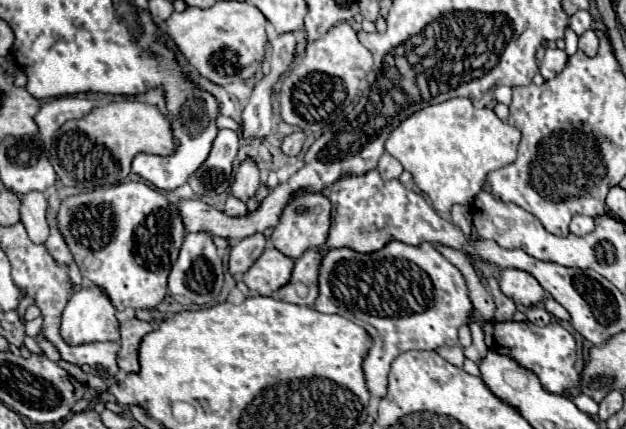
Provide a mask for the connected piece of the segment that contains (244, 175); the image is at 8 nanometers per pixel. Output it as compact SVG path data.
M242 162L238 166L238 172L234 174L234 182L232 182L232 194L246 202L248 198L254 196L254 192L260 186L260 172L256 162Z

